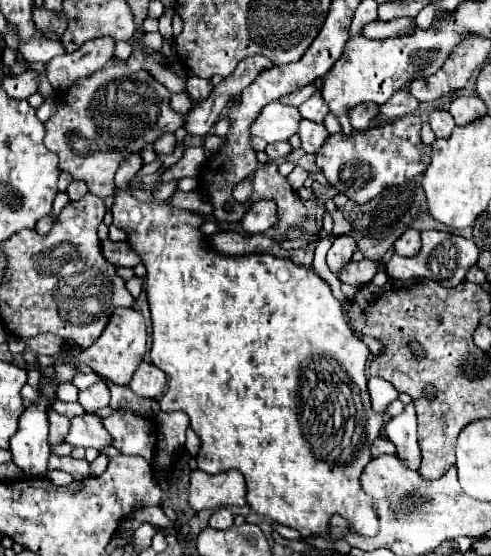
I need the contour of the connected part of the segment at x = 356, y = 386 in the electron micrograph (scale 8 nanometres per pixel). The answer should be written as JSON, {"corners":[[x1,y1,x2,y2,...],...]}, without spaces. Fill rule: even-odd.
{"corners":[[164,181,158,183,156,189,152,189,152,201,138,201,130,187,128,191,118,189,114,193,114,225,120,227,126,233,126,243,138,253,142,263,146,265,146,295,148,305,152,313,152,351,150,359,152,363,166,373,168,381,168,393,162,395,160,409,162,411,184,411,190,417,190,427,200,437,202,447,196,455,198,467,206,473,220,473,228,469,242,471,246,485,248,485,248,505,260,513,268,515,280,525,298,529,304,537,310,535,324,535,328,529,330,515,340,513,344,519,350,521,350,527,354,527,358,533,374,537,378,533,378,517,372,507,372,497,366,495,360,487,360,475,364,467,370,463,370,445,372,439,378,437,378,431,384,423,384,415,374,413,370,405,370,395,366,389,366,359,370,355,368,347,362,339,358,339,352,329,346,323,342,303,332,295,330,285,314,275,310,269,292,263,290,259,278,259,266,253,254,253,254,255,238,255,238,257,222,257,220,253,214,253,210,245,206,245,208,235,200,231,200,225,204,223,204,217,186,209,178,209,170,205,172,195,176,193,178,181]]}

